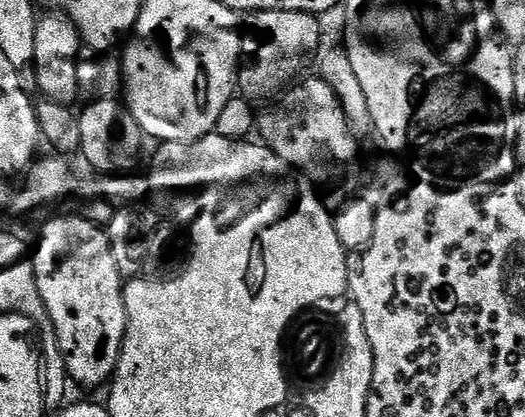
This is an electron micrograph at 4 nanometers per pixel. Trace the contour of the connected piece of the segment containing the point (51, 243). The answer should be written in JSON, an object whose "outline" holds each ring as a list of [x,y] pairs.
{"outline":[[[81,214],[58,216],[43,230],[38,249],[33,249],[32,259],[38,297],[46,308],[48,323],[58,335],[58,345],[66,360],[67,377],[86,388],[98,388],[102,383],[103,387],[114,375],[114,367],[122,353],[122,340],[126,336],[126,303],[122,297],[124,279],[117,268],[109,235]]]}

